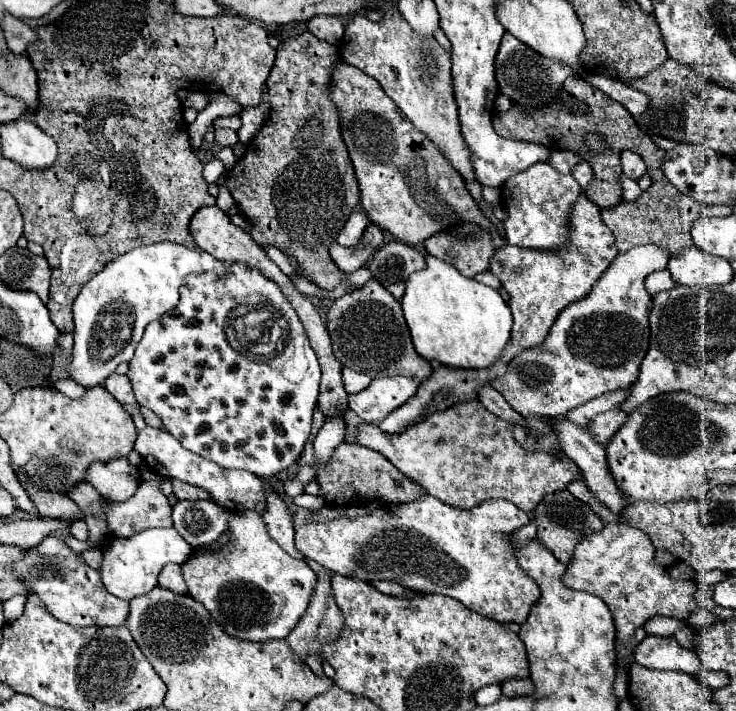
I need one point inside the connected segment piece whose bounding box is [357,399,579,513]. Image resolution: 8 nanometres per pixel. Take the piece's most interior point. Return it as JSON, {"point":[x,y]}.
{"point":[465,455]}

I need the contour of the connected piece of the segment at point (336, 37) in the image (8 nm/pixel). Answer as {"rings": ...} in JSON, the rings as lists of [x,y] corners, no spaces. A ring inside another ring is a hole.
{"rings":[[[319,15],[319,17],[313,17],[309,23],[307,23],[309,31],[319,37],[321,41],[327,41],[327,43],[341,43],[341,37],[343,37],[343,23],[337,19],[337,17],[327,17],[327,15]]]}

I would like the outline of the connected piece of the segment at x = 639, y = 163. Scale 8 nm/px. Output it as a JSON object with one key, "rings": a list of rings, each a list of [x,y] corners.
{"rings":[[[623,151],[621,153],[621,167],[623,167],[623,175],[633,179],[633,181],[639,181],[647,173],[647,167],[645,167],[643,159],[633,151]]]}

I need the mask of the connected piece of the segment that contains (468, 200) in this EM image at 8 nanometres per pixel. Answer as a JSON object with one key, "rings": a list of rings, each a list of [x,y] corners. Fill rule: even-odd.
{"rings":[[[337,63],[331,99],[341,111],[341,131],[355,167],[361,203],[375,225],[403,243],[419,245],[453,223],[473,221],[489,229],[495,247],[505,245],[495,225],[469,195],[463,177],[449,165],[433,141],[399,111],[375,79],[351,65]]]}

